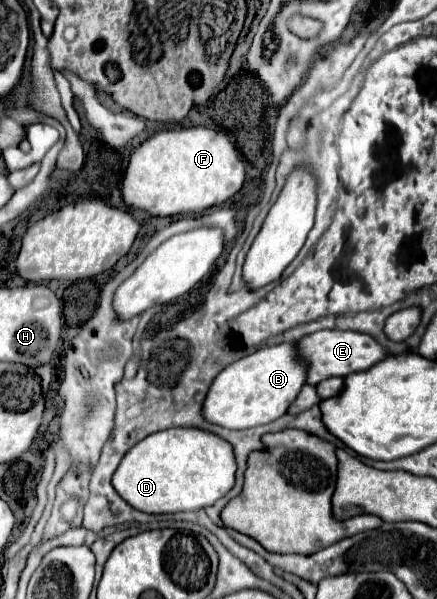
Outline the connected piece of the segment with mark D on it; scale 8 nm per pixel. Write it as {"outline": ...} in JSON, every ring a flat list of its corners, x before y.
{"outline":[[165,429,133,445,113,473,115,491,137,511,179,513,213,505,235,483,233,449,221,437,201,429]]}

